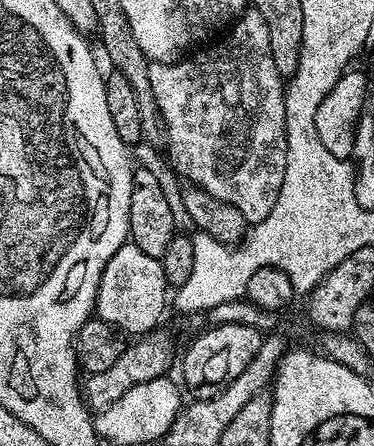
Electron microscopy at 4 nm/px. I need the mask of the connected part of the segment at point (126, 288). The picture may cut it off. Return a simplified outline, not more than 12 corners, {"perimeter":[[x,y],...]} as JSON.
{"perimeter":[[131,241],[104,267],[96,316],[152,332],[169,301],[160,260]]}

